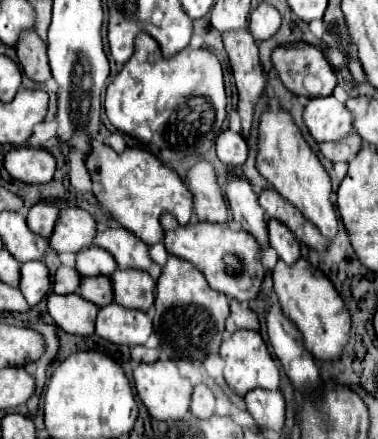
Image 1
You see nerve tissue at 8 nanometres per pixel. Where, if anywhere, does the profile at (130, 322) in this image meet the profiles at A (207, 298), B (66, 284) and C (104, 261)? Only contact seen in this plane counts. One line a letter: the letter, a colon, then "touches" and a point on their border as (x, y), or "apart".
A: touches (152, 321)
B: apart
C: apart

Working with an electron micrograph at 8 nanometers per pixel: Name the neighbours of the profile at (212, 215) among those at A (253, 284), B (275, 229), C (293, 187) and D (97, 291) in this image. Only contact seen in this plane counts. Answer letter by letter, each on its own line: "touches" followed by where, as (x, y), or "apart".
A: touches (212, 222)
B: apart
C: apart
D: apart

